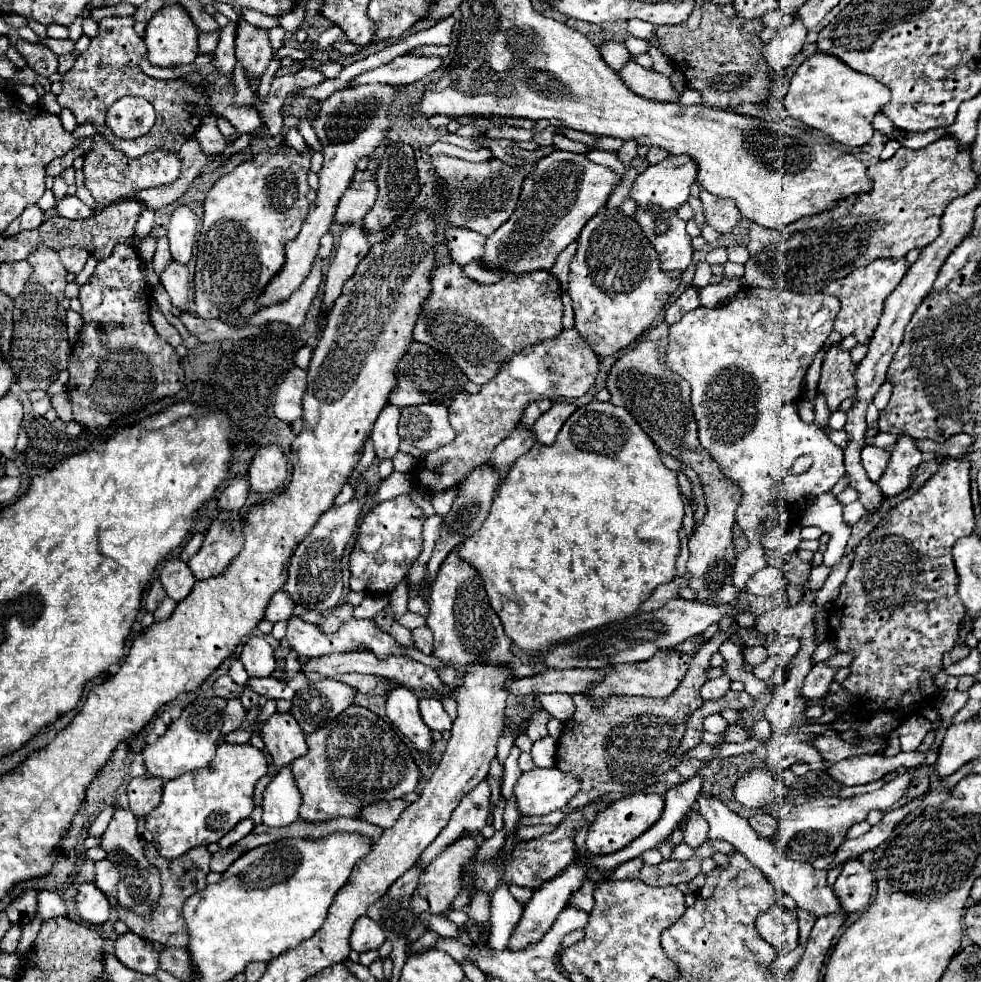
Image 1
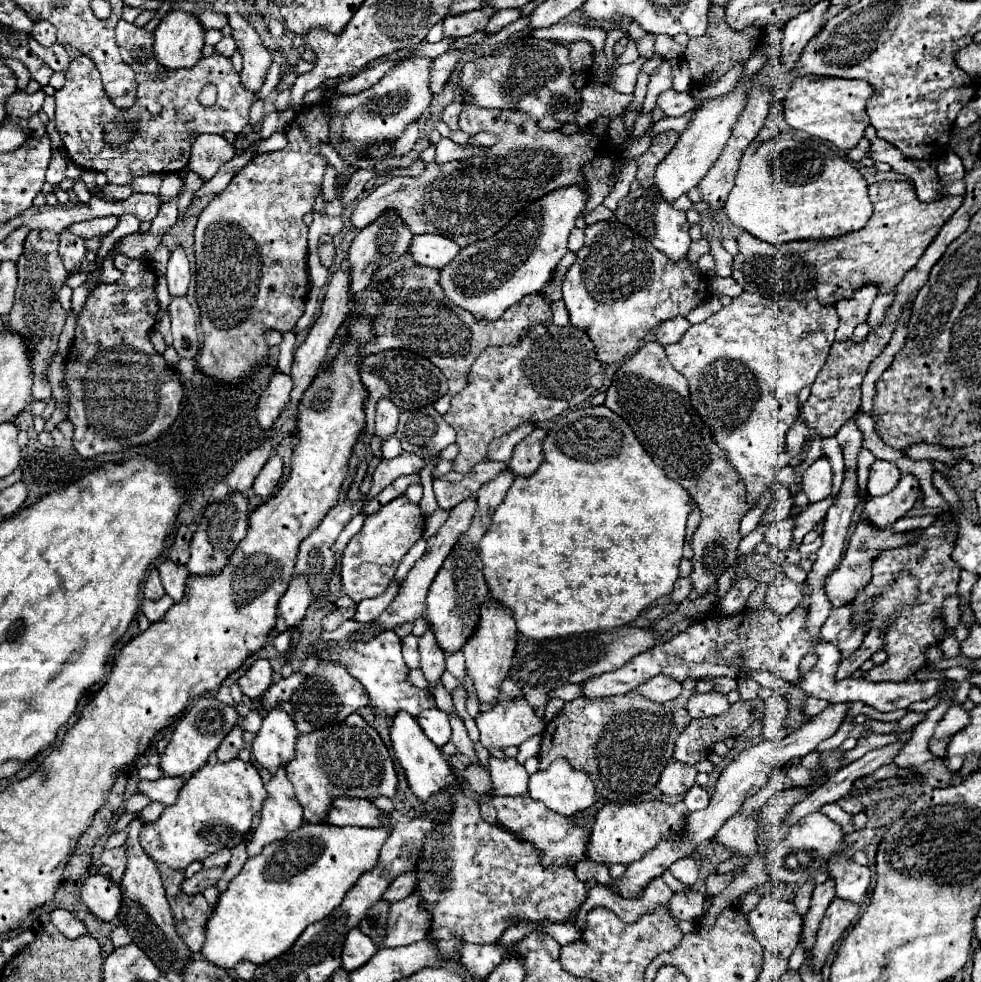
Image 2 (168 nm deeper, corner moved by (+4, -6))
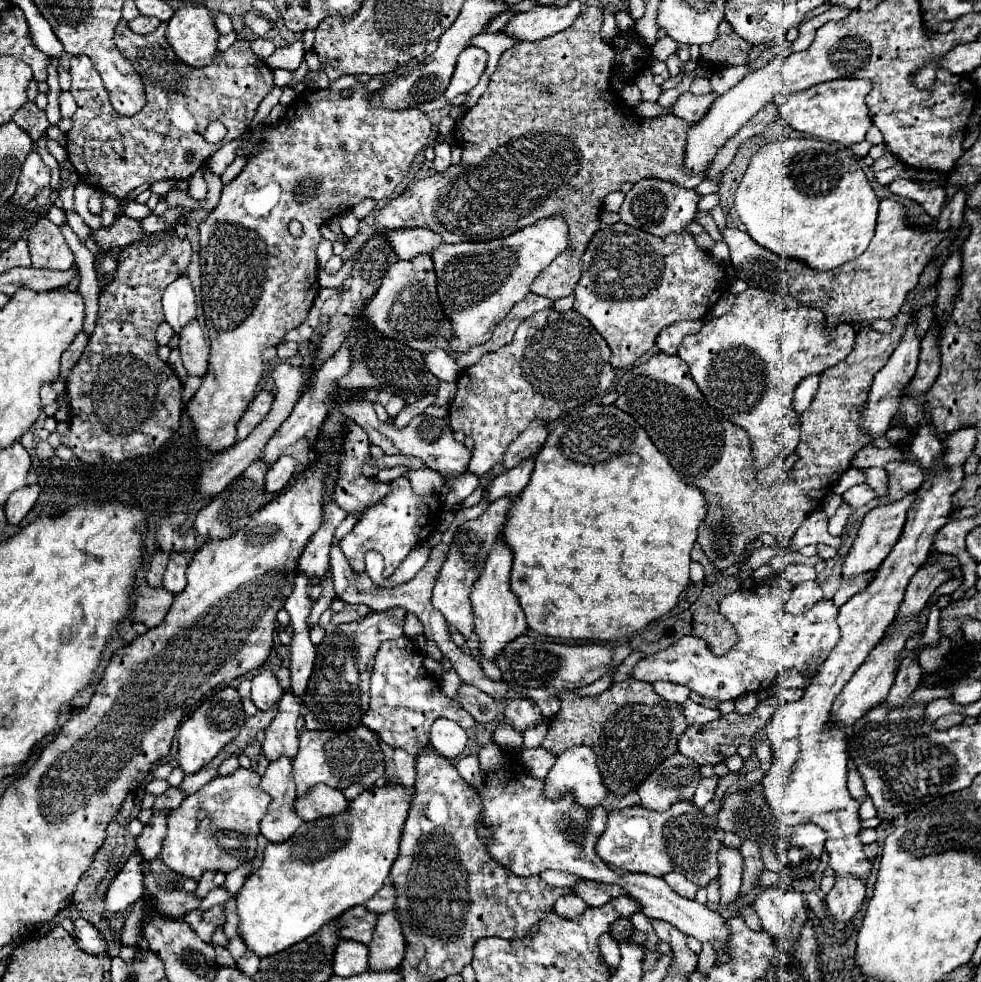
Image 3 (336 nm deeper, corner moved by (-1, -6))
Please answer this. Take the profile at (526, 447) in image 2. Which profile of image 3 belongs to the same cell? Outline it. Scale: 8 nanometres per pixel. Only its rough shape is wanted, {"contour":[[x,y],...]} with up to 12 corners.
{"contour":[[533,456],[489,484],[489,500],[517,496],[531,478]]}

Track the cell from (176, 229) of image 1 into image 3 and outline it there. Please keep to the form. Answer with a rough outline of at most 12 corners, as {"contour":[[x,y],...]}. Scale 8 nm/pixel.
{"contour":[[189,276],[163,294],[165,320],[179,334],[197,314]]}

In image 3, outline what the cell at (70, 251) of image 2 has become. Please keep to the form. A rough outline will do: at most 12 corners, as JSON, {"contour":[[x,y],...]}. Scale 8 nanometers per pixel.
{"contour":[[67,212],[67,222],[81,242],[85,242],[91,228],[77,212]]}

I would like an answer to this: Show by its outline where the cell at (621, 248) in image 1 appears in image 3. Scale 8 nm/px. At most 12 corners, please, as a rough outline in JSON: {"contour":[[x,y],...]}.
{"contour":[[605,224],[573,310],[627,368],[725,272],[693,236]]}

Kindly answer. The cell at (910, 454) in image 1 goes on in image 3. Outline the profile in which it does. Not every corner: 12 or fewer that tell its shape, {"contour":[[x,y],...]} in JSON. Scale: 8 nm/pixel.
{"contour":[[915,494],[861,522],[843,578],[881,566],[901,536]]}

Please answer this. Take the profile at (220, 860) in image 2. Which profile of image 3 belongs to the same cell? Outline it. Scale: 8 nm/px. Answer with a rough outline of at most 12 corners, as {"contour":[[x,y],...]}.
{"contour":[[223,872],[201,876],[195,894],[203,898],[211,888],[223,884]]}

